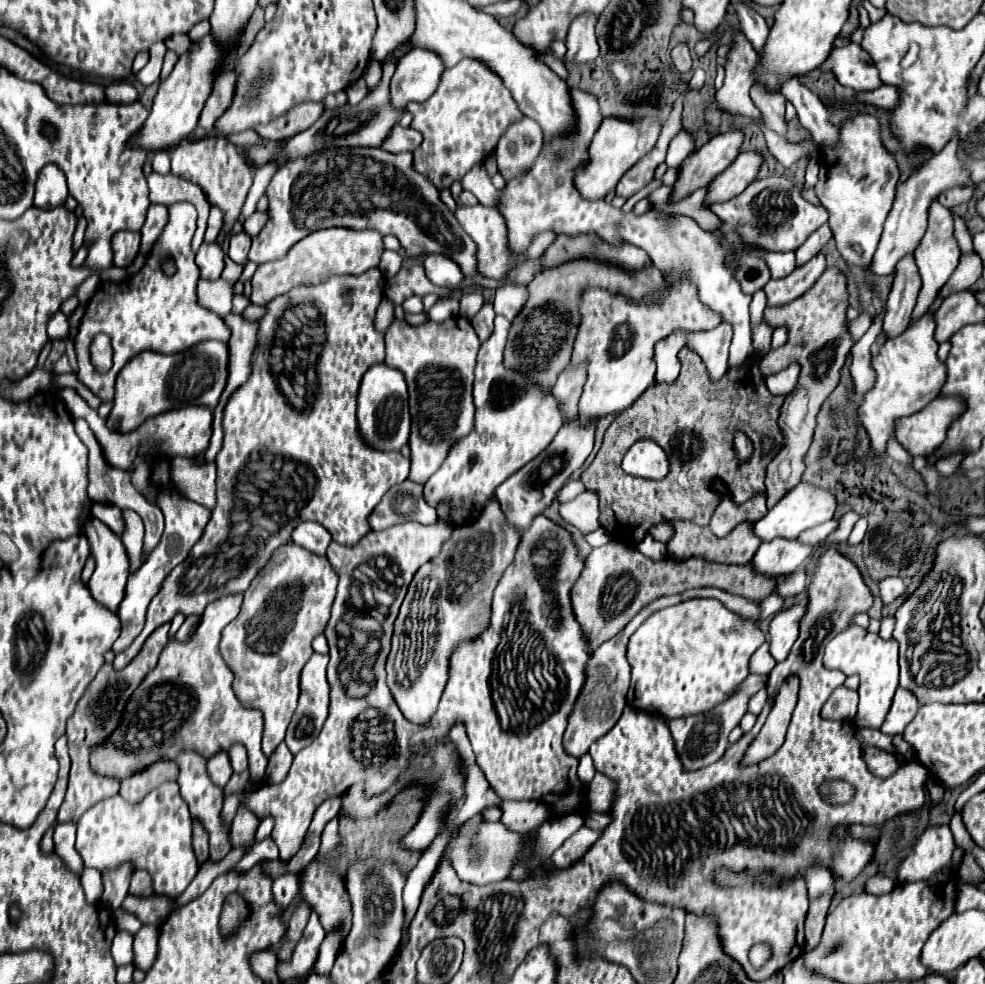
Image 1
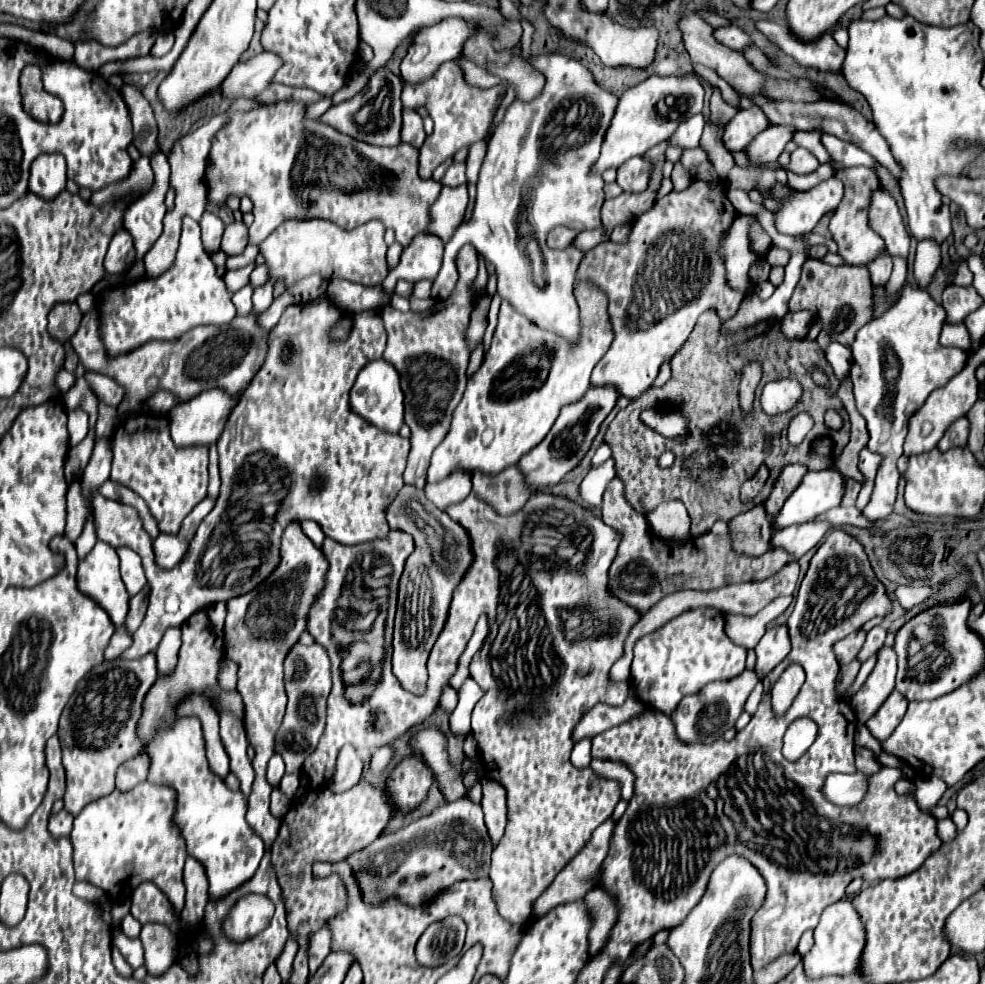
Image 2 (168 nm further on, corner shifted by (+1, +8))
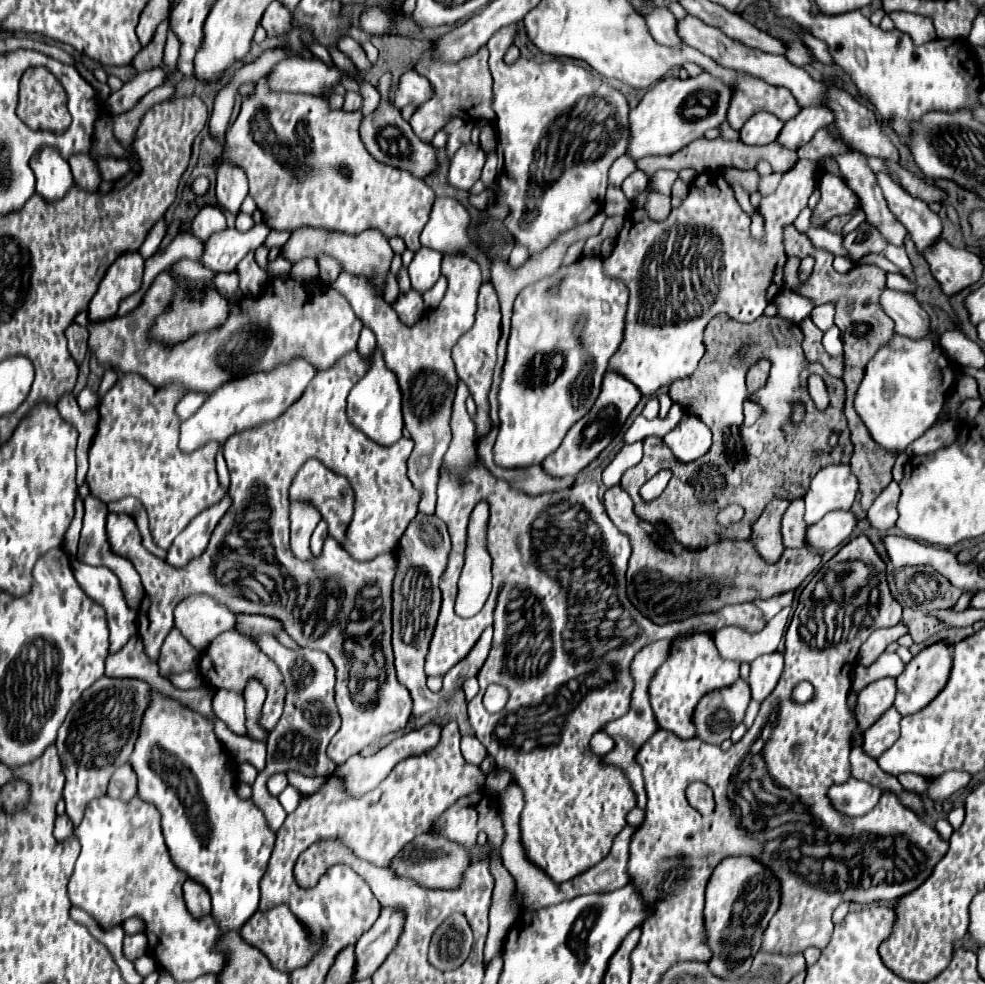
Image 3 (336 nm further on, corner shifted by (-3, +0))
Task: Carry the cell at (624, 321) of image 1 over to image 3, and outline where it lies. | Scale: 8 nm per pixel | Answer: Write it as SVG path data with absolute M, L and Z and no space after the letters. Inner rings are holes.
M801 160L783 176L779 188L761 200L757 210L765 216L765 242L751 240L749 214L741 210L733 188L725 182L721 172L699 174L691 182L689 196L681 202L681 206L671 210L665 222L643 218L643 210L631 210L625 216L625 226L617 236L611 256L603 260L603 272L615 280L623 280L623 284L629 288L629 306L623 332L625 338L617 354L611 356L607 370L633 382L643 396L653 396L661 386L669 386L679 378L691 376L705 352L703 330L715 314L725 312L737 322L753 322L759 318L765 306L783 288L783 266L787 256L781 244L781 230L785 224L793 224L799 212L807 206L807 200L817 188L821 174L821 160Z

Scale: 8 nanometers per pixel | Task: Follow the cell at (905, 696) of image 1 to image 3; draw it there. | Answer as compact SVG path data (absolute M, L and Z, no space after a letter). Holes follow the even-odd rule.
M889 708L871 728L863 732L863 750L869 756L879 758L887 748L891 748L899 738L901 718L903 716L895 708Z

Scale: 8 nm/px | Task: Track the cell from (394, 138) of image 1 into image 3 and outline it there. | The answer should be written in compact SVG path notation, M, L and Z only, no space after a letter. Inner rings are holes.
M483 46L475 56L457 62L457 72L445 72L445 70L455 70L455 64L437 62L427 52L421 56L421 60L417 62L415 70L419 74L423 74L425 78L431 80L431 84L435 86L435 96L431 98L431 102L427 102L427 104L423 104L423 106L419 106L415 110L415 114L411 116L409 124L411 124L413 132L419 138L423 138L423 142L431 142L431 138L435 136L435 132L441 130L441 126L451 116L459 114L459 118L463 118L465 122L479 120L479 118L487 118L487 120L495 118L495 112L491 110L493 82L491 82L491 72L489 72L487 60L489 60L489 52Z

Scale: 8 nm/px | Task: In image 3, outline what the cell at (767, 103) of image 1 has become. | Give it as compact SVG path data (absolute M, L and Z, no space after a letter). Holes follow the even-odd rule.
M649 8L641 12L649 26L651 36L665 46L681 46L679 34L675 34L677 18L667 8Z

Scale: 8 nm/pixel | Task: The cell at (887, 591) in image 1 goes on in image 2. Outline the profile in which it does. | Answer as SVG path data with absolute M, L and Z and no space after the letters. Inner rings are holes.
M899 586L895 592L899 604L907 610L917 604L923 604L931 594L933 594L933 590L929 590L929 588L911 588L911 586Z

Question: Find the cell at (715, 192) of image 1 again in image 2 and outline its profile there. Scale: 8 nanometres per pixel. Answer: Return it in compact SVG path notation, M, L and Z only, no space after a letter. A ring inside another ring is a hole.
M771 124L767 130L757 134L757 138L747 146L751 162L757 162L757 164L775 162L779 154L785 150L787 142L791 142L793 132L795 132L793 126Z

